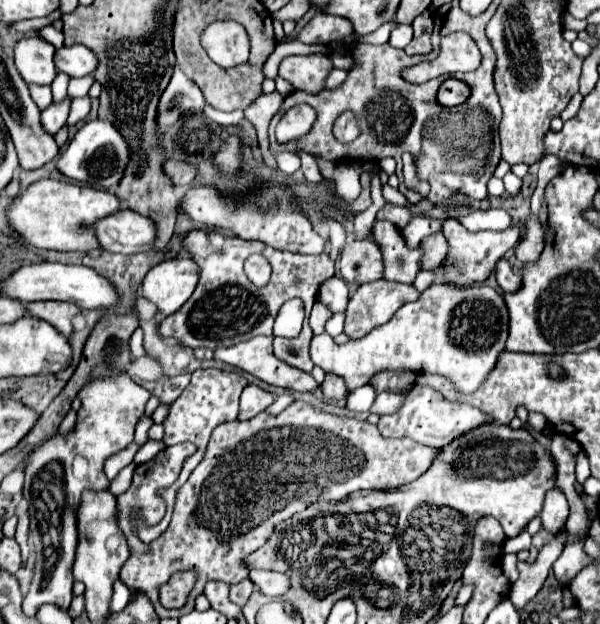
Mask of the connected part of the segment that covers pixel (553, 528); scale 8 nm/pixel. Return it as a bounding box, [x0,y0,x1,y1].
[540,486,570,534]

